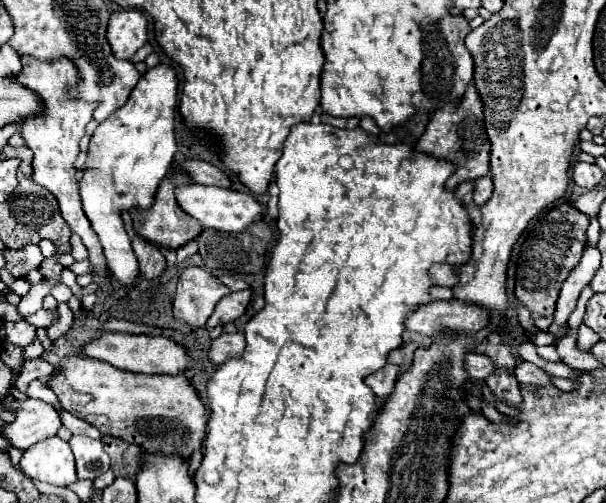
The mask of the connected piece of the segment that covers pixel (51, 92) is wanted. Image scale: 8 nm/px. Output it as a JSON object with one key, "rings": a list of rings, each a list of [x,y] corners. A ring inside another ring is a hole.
{"rings":[[[24,55],[22,57],[22,73],[16,79],[24,87],[38,93],[40,99],[44,101],[44,115],[26,119],[22,123],[22,129],[20,129],[26,145],[34,151],[32,179],[38,185],[42,185],[44,189],[48,189],[58,199],[64,221],[68,223],[68,227],[76,235],[80,235],[82,243],[88,249],[88,261],[94,267],[94,275],[104,275],[104,279],[110,281],[112,277],[110,277],[110,271],[106,267],[106,259],[104,259],[100,241],[98,241],[96,233],[92,231],[92,225],[88,223],[88,217],[84,215],[84,209],[82,209],[80,187],[78,187],[76,167],[74,167],[76,155],[80,153],[80,139],[84,137],[84,129],[86,129],[88,121],[92,119],[92,111],[94,111],[96,103],[86,103],[86,101],[74,99],[72,95],[68,95],[68,87],[74,87],[78,81],[76,67],[68,59],[60,59],[54,63],[42,63],[38,59]]]}

